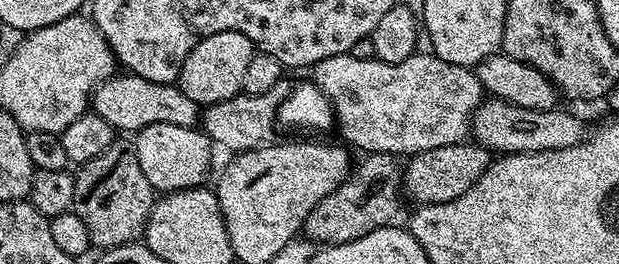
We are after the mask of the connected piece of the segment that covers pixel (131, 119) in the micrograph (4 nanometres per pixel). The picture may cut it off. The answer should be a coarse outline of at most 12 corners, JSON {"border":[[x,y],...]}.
{"border":[[117,73],[90,107],[120,133],[196,127],[201,104],[176,83]]}

